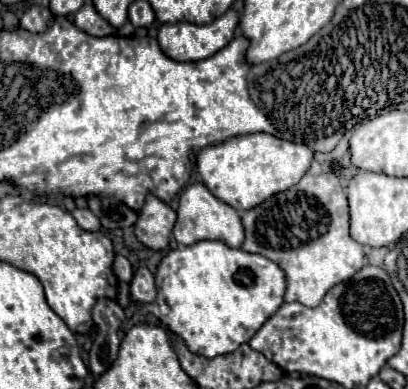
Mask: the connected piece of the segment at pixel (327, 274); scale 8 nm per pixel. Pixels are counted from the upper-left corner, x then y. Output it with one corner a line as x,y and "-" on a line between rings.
304,174
302,180
292,188
278,192
272,198
264,200
262,204
242,212
242,224
246,232
242,250
266,256
284,270
286,274
284,302
300,302
310,308
318,306
332,286
348,280
352,274
356,274
356,270
364,266
362,246
348,234
348,202
342,184
334,174
320,174
320,176

